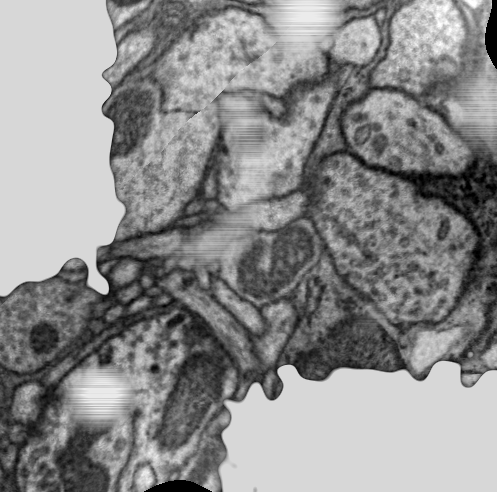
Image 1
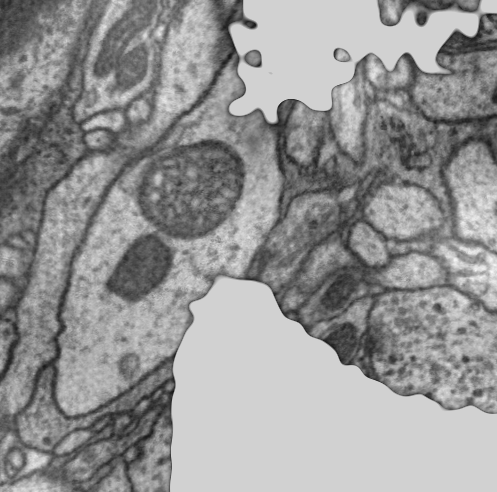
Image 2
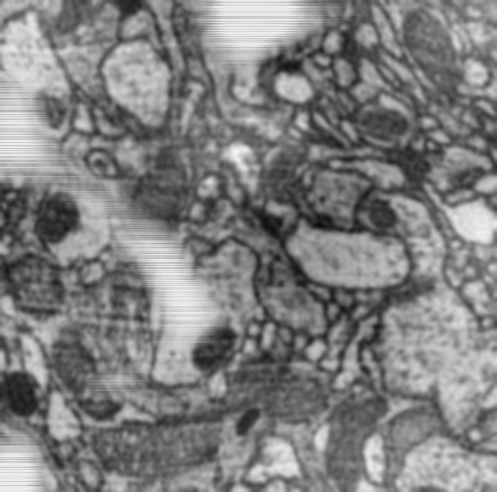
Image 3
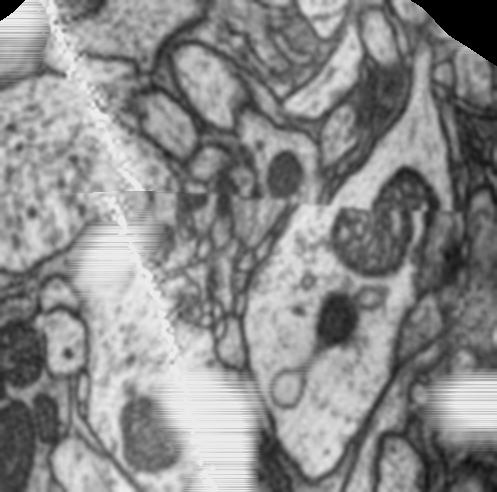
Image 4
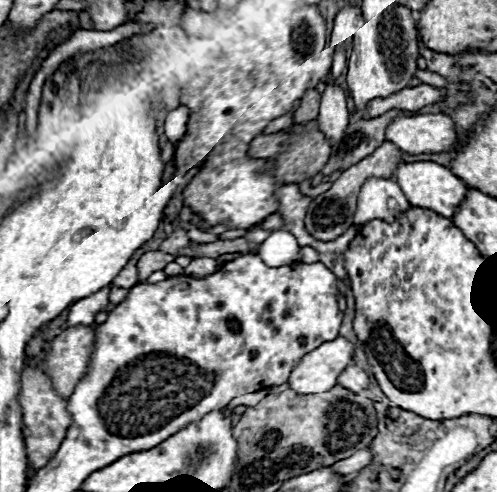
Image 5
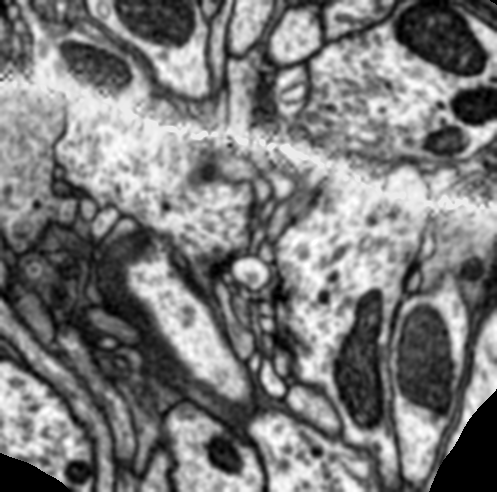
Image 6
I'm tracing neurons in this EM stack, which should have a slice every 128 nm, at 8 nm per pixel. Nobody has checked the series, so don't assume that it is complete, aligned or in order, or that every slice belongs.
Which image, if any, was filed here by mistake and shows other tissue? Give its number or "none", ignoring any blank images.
3

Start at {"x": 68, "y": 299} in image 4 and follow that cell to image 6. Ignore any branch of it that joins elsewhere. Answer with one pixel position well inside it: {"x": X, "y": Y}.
{"x": 441, "y": 180}

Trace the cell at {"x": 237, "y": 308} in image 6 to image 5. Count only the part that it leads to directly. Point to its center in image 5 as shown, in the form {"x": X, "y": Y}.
{"x": 178, "y": 241}

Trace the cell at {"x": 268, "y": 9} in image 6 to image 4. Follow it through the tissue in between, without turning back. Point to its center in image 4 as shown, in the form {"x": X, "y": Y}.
{"x": 211, "y": 89}

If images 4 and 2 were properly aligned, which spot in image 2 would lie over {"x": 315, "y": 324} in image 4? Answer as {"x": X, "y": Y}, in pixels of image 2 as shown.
{"x": 147, "y": 296}

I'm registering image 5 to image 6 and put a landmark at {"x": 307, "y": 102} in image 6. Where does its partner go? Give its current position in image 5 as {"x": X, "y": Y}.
{"x": 394, "y": 230}

